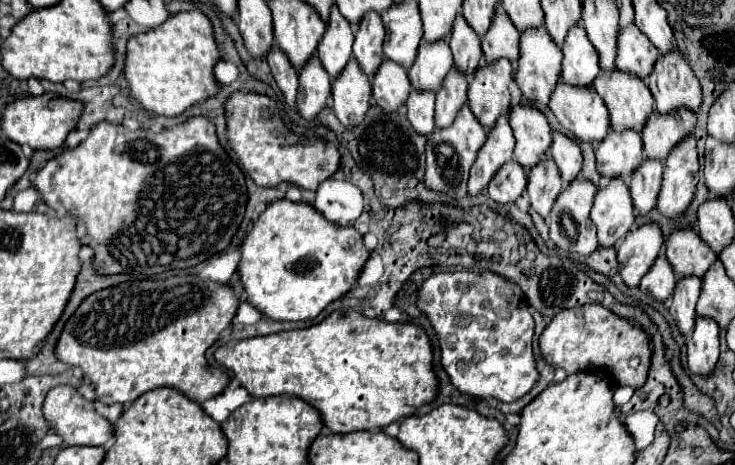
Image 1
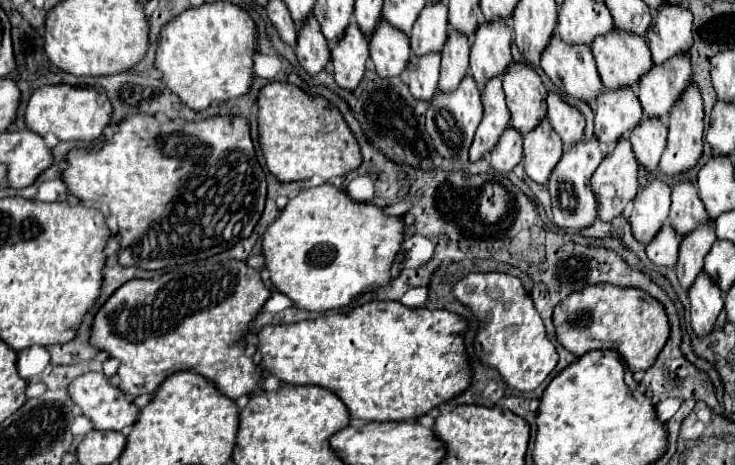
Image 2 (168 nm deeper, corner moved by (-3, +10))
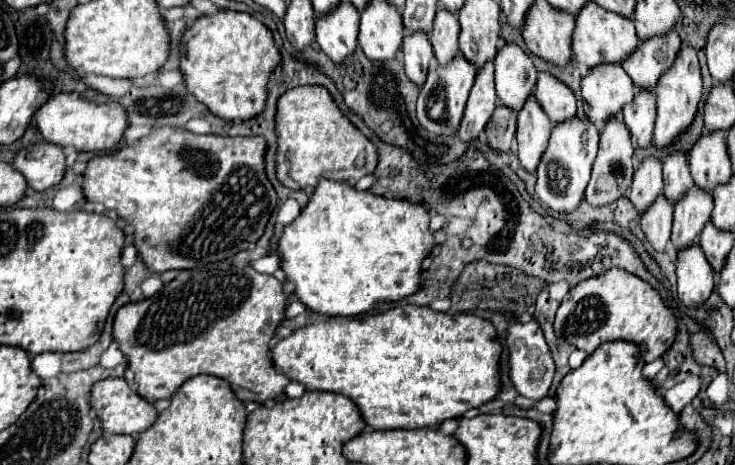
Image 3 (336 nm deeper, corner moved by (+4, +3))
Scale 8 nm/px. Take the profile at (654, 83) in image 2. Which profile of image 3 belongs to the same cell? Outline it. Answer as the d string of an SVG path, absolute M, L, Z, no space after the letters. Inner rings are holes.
M676 31L664 37L652 37L624 61L624 71L634 81L636 89L642 91L656 91L656 83L660 75L674 63L676 55L680 53L682 41Z

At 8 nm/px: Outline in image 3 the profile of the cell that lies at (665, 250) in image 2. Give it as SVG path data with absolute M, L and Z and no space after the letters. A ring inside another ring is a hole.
M660 195L654 205L640 217L640 227L646 235L646 241L654 251L666 251L672 231L672 211L674 207Z

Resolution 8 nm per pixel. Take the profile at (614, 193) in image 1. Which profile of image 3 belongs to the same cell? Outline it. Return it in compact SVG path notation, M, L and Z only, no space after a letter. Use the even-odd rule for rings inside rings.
M610 119L608 125L604 125L604 131L600 133L600 149L592 167L592 177L588 181L584 199L594 207L602 207L624 197L632 183L632 161L634 161L634 147L626 125L620 119Z

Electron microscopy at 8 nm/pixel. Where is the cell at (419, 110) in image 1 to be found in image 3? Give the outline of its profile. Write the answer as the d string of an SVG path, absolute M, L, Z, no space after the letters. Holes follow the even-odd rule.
M414 33L414 35L404 37L404 45L402 45L404 71L406 71L408 79L412 79L412 83L416 83L418 87L422 87L422 83L428 75L432 57L434 57L432 45L428 43L426 35Z

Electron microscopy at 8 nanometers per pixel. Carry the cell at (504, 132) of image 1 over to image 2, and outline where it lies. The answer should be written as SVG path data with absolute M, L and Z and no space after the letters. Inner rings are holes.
M501 76L491 78L481 94L483 102L483 120L475 132L473 144L469 148L469 160L475 162L483 158L499 140L503 128L509 126L509 110L505 104L505 92L501 88Z

